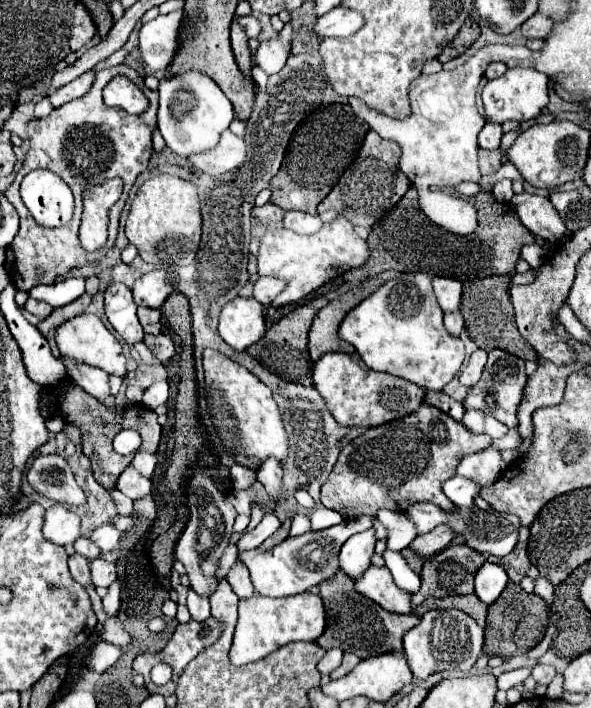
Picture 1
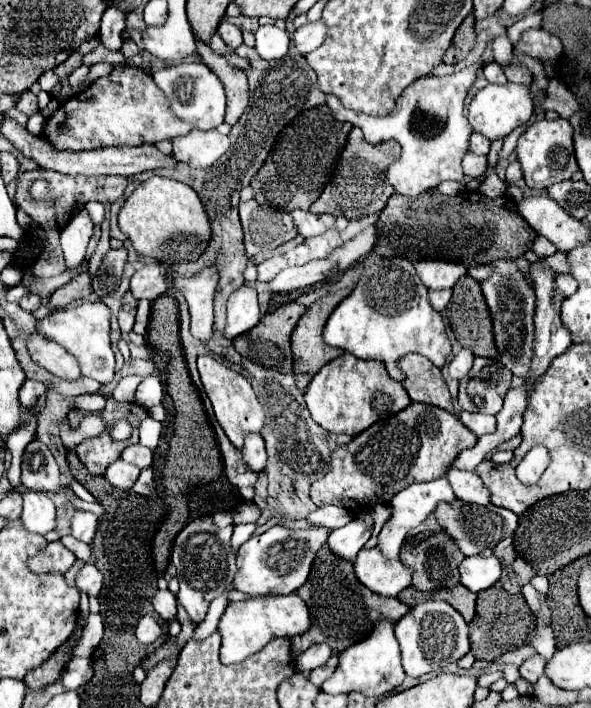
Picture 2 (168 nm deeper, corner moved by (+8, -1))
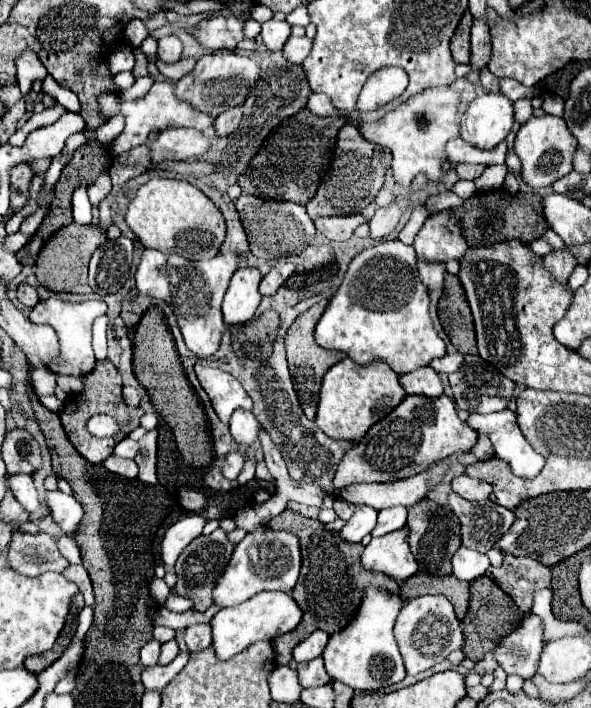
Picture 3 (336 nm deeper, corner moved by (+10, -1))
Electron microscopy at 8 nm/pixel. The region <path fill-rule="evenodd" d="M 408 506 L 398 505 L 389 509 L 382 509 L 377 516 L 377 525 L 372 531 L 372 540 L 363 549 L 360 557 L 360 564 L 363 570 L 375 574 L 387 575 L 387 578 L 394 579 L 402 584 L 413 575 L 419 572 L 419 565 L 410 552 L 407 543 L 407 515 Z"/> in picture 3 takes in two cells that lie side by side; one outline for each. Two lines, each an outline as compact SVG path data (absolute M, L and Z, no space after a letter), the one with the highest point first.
M398 505L382 509L377 516L377 525L372 531L372 538L383 537L392 531L402 530L407 526L408 506Z
M407 526L383 537L373 538L360 557L363 570L387 575L402 584L419 572L419 565L407 543Z

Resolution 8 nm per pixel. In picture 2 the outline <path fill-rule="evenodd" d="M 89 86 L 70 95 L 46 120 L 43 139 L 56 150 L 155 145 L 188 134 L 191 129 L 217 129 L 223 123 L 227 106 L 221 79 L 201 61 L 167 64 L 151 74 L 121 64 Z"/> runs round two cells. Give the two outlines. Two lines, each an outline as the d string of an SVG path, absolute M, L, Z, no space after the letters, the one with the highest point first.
M204 62L167 64L161 70L151 73L151 77L168 97L173 114L188 123L192 129L204 131L217 129L223 123L227 106L224 85L212 68Z
M117 65L106 77L100 77L89 86L84 91L70 95L68 101L60 105L52 117L46 120L43 139L51 143L56 150L82 151L114 146L155 145L159 141L188 134L192 129L188 123L173 114L168 97L146 70L130 65Z

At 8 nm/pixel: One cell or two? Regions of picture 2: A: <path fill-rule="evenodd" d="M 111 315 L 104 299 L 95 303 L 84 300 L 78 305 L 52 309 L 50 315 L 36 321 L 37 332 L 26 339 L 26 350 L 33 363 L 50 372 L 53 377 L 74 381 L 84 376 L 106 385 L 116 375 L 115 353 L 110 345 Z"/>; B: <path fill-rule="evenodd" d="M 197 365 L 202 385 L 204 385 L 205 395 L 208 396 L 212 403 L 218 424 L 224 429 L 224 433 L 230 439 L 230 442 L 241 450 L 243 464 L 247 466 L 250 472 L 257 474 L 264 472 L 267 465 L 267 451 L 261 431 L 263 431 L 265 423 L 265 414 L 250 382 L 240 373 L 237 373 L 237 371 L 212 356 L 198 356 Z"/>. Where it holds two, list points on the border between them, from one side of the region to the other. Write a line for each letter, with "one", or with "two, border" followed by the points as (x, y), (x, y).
A: two, border (37, 332), (55, 340), (67, 350), (76, 359), (79, 370), (83, 375)
B: two, border (260, 434), (254, 432), (246, 433), (243, 436), (241, 449)

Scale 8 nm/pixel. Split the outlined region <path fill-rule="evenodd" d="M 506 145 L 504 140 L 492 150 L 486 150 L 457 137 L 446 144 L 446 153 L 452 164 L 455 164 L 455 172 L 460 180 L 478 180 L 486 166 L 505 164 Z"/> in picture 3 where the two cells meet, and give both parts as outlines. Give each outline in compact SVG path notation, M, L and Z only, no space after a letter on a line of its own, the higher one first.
M457 137L446 144L446 153L452 164L472 163L485 166L494 166L505 164L507 157L507 142L504 140L493 147L492 150L486 150L475 147L473 143Z
M460 163L455 164L455 172L460 177L460 180L478 180L482 172L486 169L485 165L472 164L472 163Z

